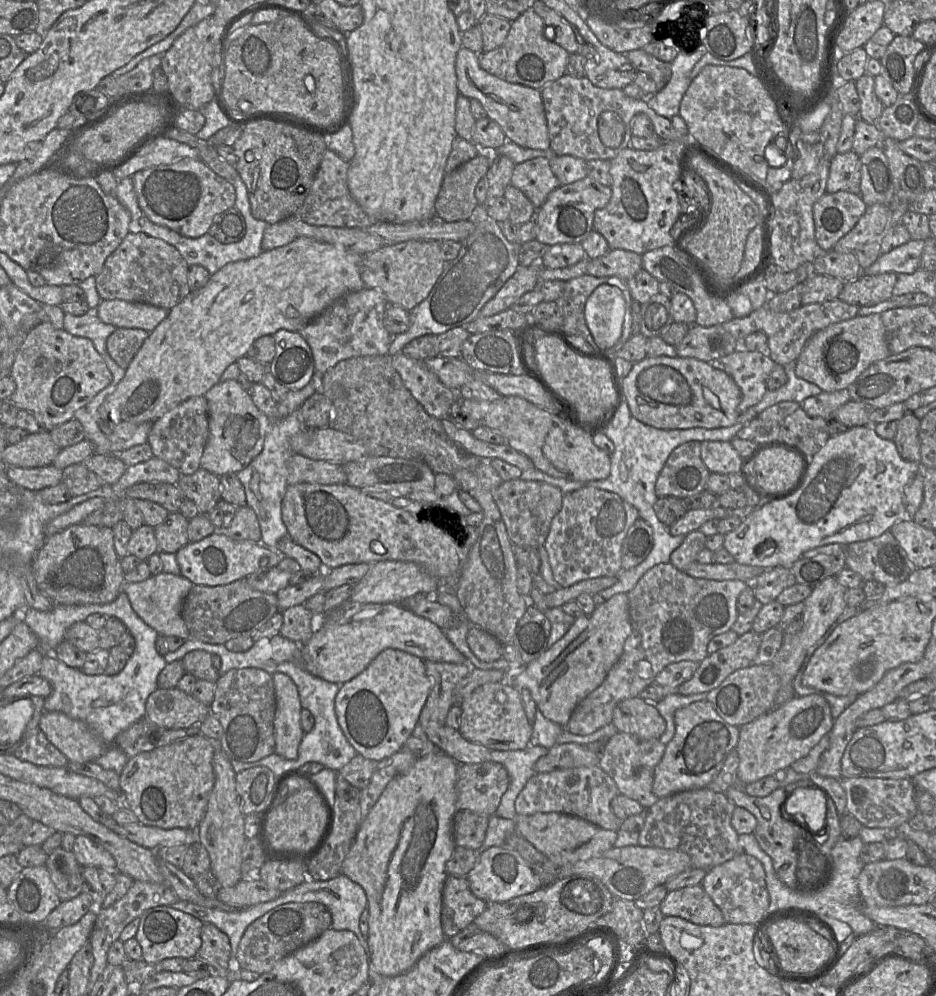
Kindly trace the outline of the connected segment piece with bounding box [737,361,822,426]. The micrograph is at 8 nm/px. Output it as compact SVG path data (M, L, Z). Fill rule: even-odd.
M796 361L784 365L787 382L779 389L767 390L760 402L740 414L737 421L745 426L770 406L784 401L793 401L801 404L806 398L822 392L817 385L797 377L795 368Z

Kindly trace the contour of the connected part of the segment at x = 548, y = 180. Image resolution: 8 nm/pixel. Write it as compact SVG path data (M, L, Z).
M536 157L515 164L510 184L521 190L536 209L560 186L558 178L551 170L550 160L546 157Z

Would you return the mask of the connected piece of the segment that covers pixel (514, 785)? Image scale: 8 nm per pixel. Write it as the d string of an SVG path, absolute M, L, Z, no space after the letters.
M528 746L523 750L491 750L489 759L502 764L509 775L509 786L503 794L495 815L515 820L515 800L527 781L536 774L534 765L537 760L548 753L543 746Z

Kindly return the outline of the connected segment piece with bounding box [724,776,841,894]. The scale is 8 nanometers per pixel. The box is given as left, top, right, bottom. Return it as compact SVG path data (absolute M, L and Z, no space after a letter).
M806 776L803 781L777 788L766 797L753 797L746 794L740 785L729 787L724 794L735 807L750 812L757 821L754 837L761 849L772 859L777 877L798 894L816 894L829 884L833 872L831 850L841 838L840 815L834 802L826 794L826 823L817 835L799 826L788 815L785 816L785 802L799 787L813 786Z

